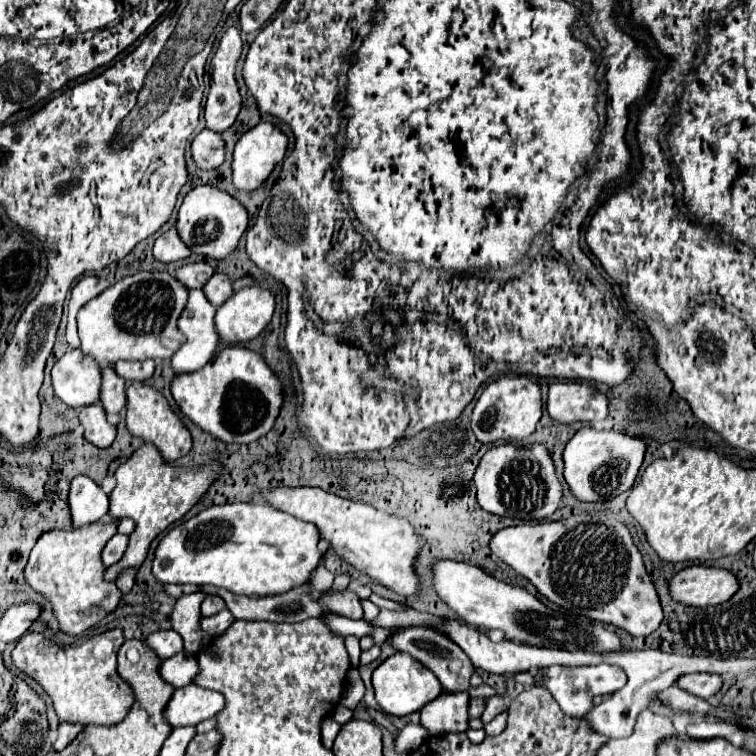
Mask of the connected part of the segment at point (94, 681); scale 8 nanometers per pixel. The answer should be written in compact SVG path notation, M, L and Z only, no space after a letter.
M25 633L13 651L17 669L33 677L49 693L61 721L81 725L115 725L125 719L135 703L133 689L117 673L115 653L105 659L97 659L93 655L93 647L97 645L99 637L101 635L85 641L79 647L59 647L43 633Z

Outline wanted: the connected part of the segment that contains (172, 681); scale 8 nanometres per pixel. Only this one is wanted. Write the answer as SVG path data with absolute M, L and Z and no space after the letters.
M183 651L179 655L163 659L161 667L159 667L159 675L173 687L185 687L185 685L193 683L197 673L199 673L197 657L187 655Z

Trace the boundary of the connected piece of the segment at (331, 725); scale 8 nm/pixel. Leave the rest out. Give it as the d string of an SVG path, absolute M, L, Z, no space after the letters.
M327 715L327 719L323 719L323 723L321 723L321 741L325 743L327 749L331 749L333 741L335 741L335 735L339 733L339 729L341 729L341 725L335 723L331 715Z

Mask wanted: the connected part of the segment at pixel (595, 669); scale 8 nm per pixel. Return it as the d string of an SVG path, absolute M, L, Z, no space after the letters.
M599 663L599 665L563 667L559 675L553 675L553 677L545 679L541 685L553 695L553 699L559 703L559 707L563 709L565 715L585 717L585 715L589 715L589 703L593 701L593 697L607 695L611 691L619 691L621 687L625 687L625 683L627 683L627 675L621 667Z

